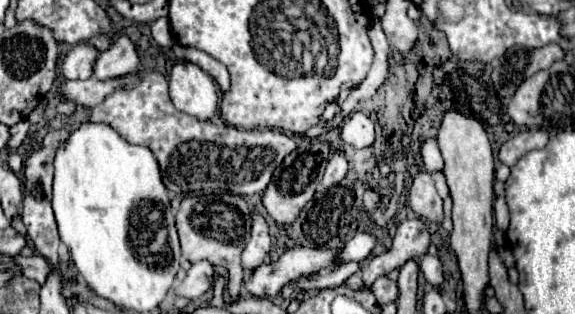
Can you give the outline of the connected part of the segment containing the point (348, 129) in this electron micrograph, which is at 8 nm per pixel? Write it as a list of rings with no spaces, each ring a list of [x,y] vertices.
[[[360,111],[348,117],[340,127],[340,137],[344,143],[354,145],[356,149],[368,147],[374,143],[374,123]]]

